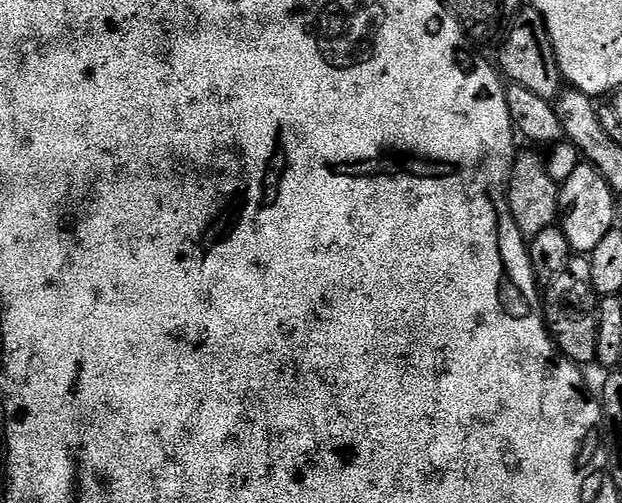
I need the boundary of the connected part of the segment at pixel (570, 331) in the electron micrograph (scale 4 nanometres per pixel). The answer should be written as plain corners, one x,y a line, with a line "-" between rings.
587,256
569,257
566,267
554,275
554,279
543,290
542,308
544,322
556,342
557,349
569,357
576,365
591,366
596,360
598,349
598,294
590,279
590,263

